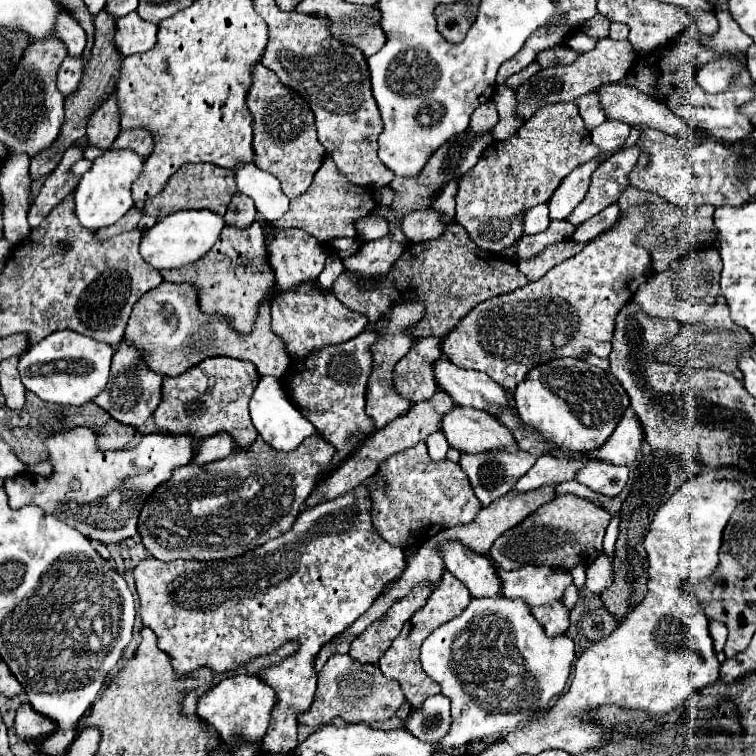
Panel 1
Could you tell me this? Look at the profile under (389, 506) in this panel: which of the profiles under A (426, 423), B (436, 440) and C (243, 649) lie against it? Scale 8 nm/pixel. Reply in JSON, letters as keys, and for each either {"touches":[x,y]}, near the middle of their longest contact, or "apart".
{"A":{"touches":[393,454]},"B":{"touches":[430,456]},"C":{"touches":[372,522]}}

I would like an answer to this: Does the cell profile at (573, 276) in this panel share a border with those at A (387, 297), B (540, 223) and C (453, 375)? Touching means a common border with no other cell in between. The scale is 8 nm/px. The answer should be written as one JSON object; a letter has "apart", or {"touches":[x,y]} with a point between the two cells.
{"A":{"touches":[470,311]},"B":"apart","C":{"touches":[466,369]}}

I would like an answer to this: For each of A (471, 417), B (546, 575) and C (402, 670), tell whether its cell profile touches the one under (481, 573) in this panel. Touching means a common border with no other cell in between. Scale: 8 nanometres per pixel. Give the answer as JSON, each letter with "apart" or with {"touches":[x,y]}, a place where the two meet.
{"A":"apart","B":{"touches":[500,581]},"C":{"touches":[462,583]}}

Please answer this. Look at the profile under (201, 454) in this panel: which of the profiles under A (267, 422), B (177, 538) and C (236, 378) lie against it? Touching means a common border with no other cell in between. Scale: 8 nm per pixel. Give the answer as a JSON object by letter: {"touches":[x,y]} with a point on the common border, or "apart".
{"A":"apart","B":{"touches":[211,461]},"C":{"touches":[218,434]}}

